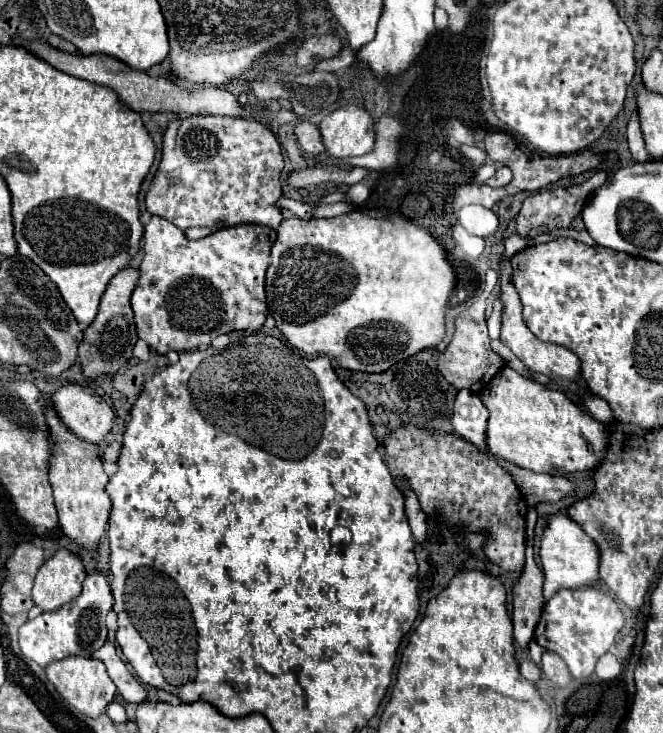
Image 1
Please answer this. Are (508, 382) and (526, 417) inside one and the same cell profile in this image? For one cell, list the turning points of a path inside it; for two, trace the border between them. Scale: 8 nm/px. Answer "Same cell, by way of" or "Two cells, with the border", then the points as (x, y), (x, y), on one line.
Same cell, by way of (515, 402)

